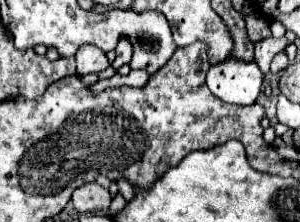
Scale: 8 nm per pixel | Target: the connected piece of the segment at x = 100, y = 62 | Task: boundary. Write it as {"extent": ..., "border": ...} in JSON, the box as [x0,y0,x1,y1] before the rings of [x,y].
{"extent":[74,44,110,76],"border":[[[86,44],[86,48],[80,48],[74,58],[76,58],[76,74],[78,76],[102,72],[110,66],[106,54],[102,54],[102,50],[94,48],[92,44]]]}

